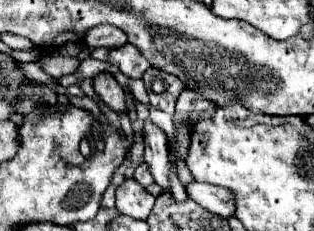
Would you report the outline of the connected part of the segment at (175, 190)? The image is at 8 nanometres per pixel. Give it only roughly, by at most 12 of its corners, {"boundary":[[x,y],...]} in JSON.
{"boundary":[[175,168],[171,174],[171,194],[177,202],[187,200],[183,184]]}

